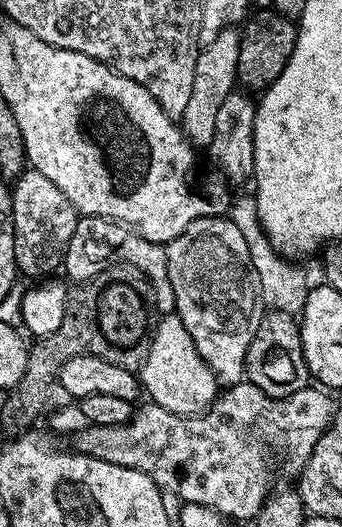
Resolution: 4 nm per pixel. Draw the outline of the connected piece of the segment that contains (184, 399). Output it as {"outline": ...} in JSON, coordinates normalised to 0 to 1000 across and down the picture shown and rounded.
{"outline":[[[477,598],[450,611],[442,657],[412,694],[412,738],[444,763],[482,780],[532,791],[567,791],[602,784],[646,744],[629,706],[588,681],[564,651],[564,636],[541,628],[520,598]]]}

